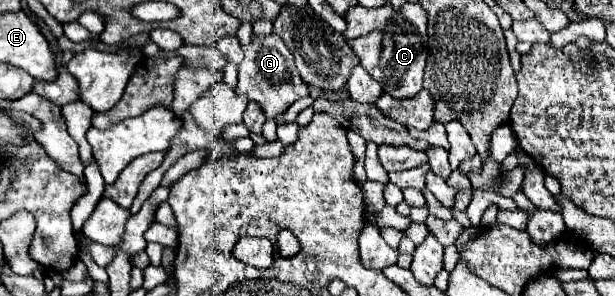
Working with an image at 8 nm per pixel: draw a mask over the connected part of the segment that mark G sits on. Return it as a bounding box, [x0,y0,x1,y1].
[235,34,309,118]

